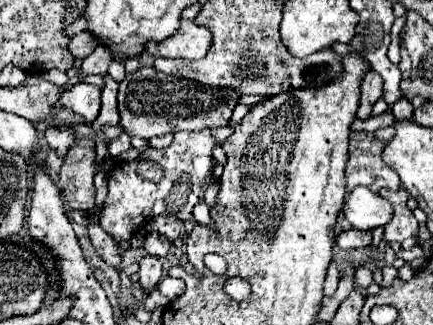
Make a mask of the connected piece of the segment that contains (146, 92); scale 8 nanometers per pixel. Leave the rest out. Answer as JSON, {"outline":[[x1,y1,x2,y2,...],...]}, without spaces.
{"outline":[[146,66,126,74,126,78,120,82,120,92,118,92,120,126,130,136,138,136,144,140,162,136,166,132,226,126,234,106,238,104,238,98,240,98,238,92,202,86,198,82,190,82,178,76,168,76]]}

